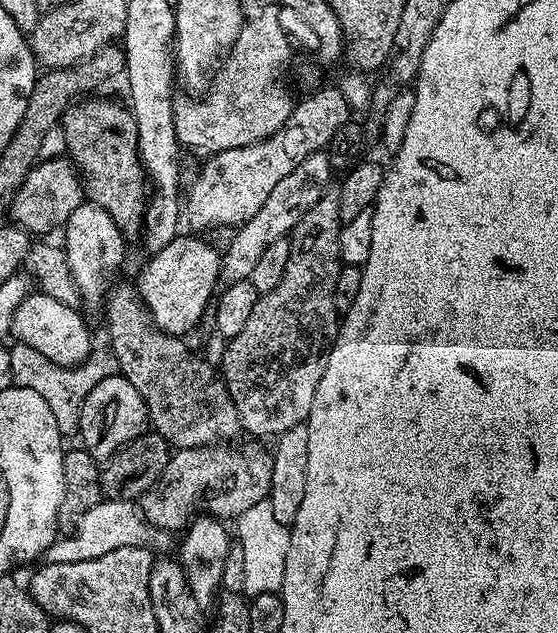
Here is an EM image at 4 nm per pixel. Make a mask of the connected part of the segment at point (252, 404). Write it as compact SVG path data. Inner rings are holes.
M333 194L322 196L290 232L290 248L288 249L288 265L284 268L284 277L280 277L280 285L266 295L259 295L256 309L248 317L241 333L236 333L225 344L226 352L222 355L220 374L226 383L228 393L236 405L236 413L242 422L242 431L250 437L270 435L276 437L292 425L305 423L312 409L312 397L316 397L316 385L320 385L320 377L324 377L326 358L338 335L340 313L334 304L336 277L344 265L340 257L340 229L343 220L338 200Z

